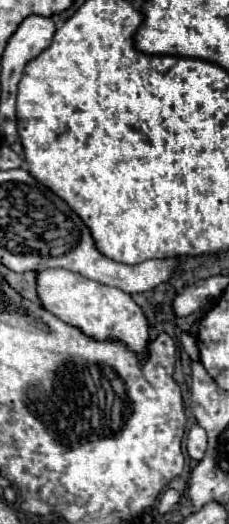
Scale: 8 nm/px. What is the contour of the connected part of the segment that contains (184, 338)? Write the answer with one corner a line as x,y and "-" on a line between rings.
182,333
180,335
180,345
182,345
182,349
190,355
190,359
192,361
200,360
200,352
198,347
196,347
196,341
194,341
194,337
190,337
188,333

